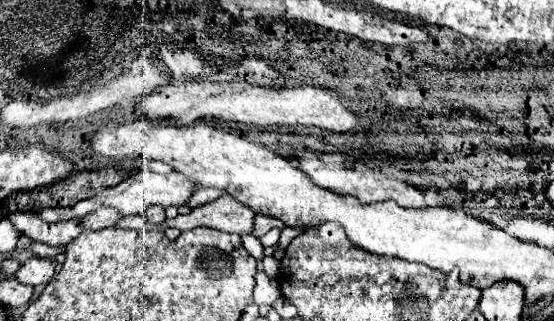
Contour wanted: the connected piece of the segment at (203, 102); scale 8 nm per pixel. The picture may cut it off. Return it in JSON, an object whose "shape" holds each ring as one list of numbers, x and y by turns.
{"shape":[[178,81,174,85,162,87,158,93,142,97,136,103,136,111,152,119,166,121,170,119,176,125,188,125,198,119,222,119,222,121,238,121,256,127,270,125,314,125,328,131,354,131,358,127,358,115,346,107,340,99,330,95,326,89,316,85,300,85,300,87,260,87,250,85,246,81,232,83,212,83,212,81]]}

